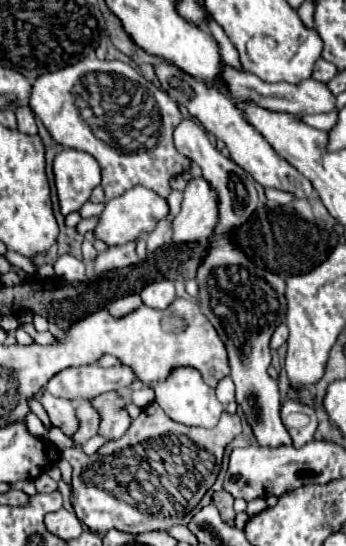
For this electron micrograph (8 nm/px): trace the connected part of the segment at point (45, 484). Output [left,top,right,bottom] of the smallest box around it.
[33,472,57,493]

